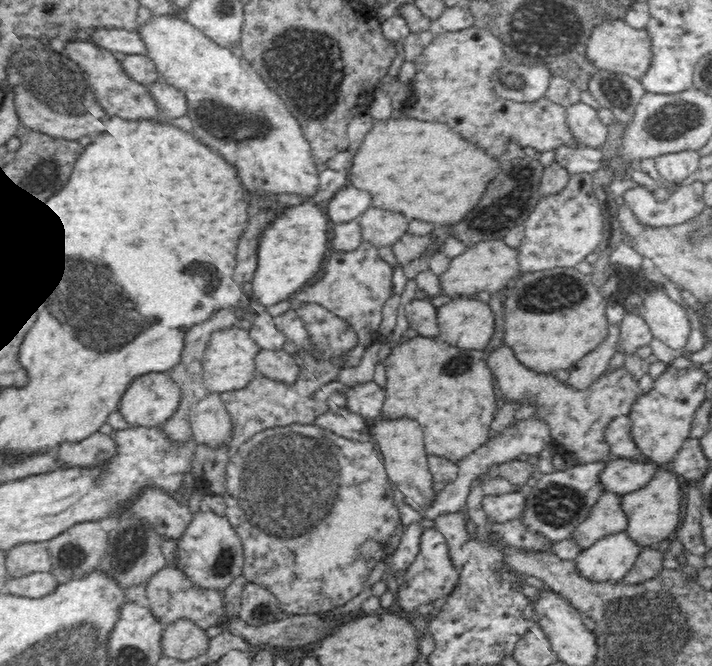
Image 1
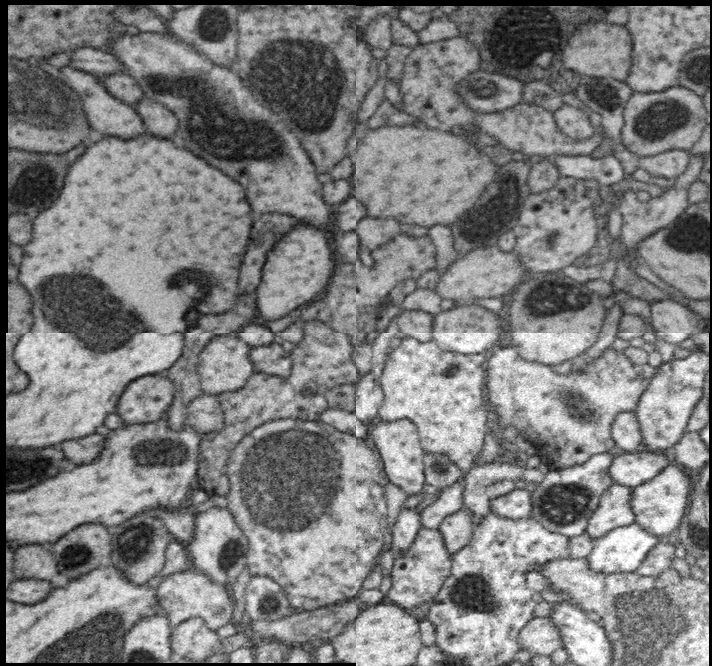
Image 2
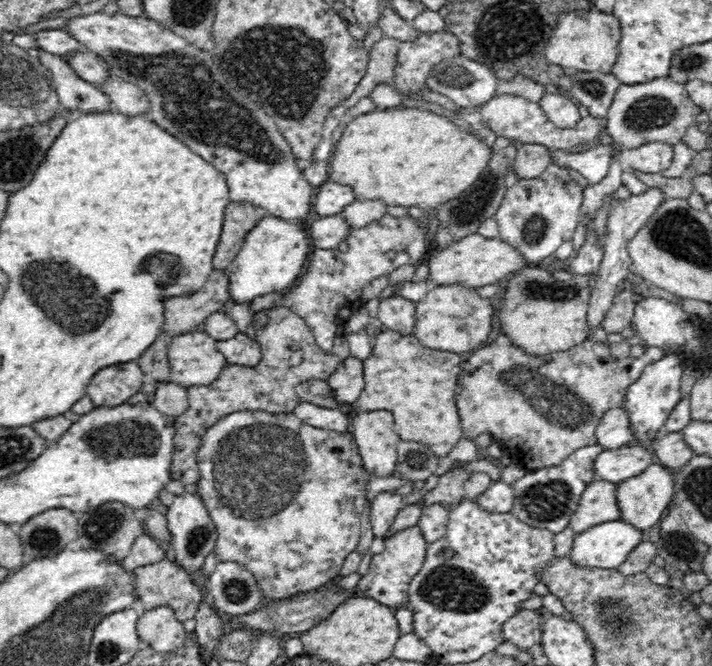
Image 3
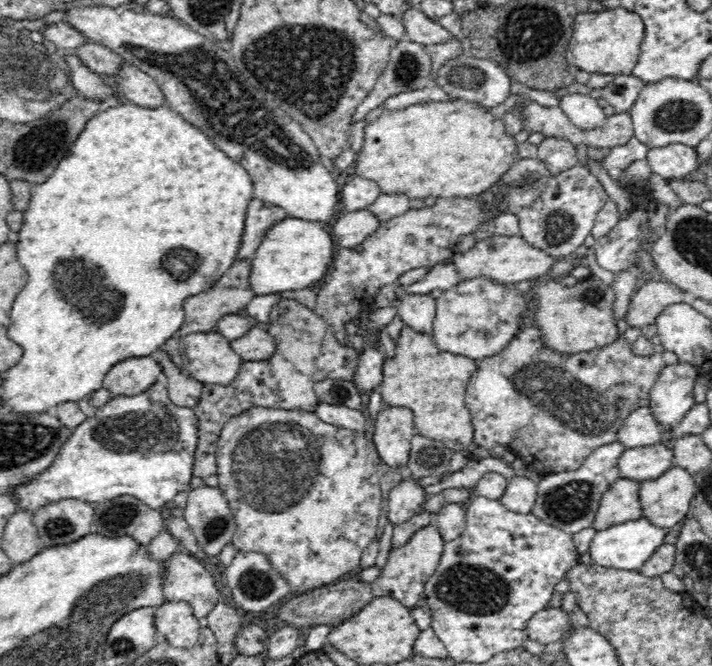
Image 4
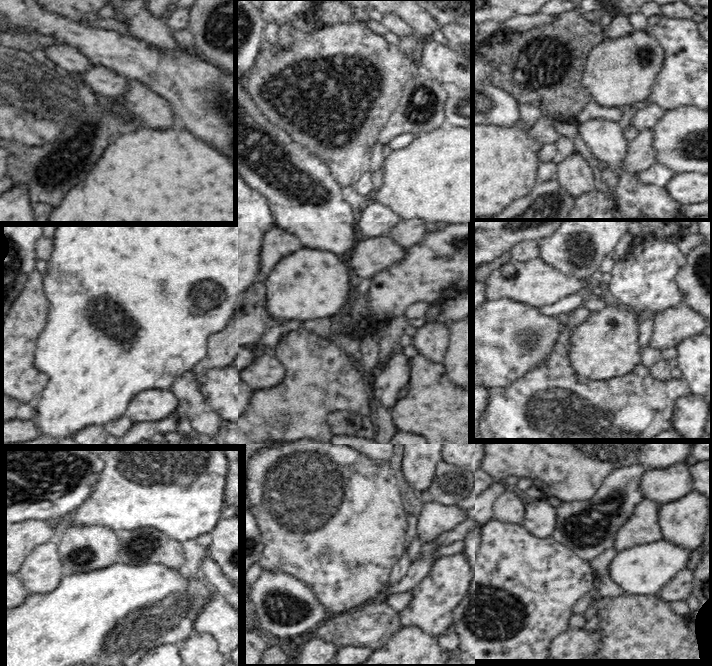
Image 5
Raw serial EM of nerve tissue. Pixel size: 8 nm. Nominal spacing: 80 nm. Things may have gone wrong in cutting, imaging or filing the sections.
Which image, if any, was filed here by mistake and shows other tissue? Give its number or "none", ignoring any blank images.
none

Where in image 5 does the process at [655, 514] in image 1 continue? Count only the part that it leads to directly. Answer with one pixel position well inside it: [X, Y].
[684, 523]

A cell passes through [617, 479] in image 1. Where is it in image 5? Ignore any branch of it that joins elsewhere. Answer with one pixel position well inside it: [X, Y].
[665, 487]

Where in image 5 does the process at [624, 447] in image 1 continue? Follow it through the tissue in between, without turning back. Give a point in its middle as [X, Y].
[667, 449]

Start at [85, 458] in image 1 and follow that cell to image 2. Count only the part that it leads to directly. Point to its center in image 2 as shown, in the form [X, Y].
[84, 452]

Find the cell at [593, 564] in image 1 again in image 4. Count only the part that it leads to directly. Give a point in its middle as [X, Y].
[627, 545]

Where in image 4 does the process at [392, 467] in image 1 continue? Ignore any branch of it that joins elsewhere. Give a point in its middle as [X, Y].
[394, 427]

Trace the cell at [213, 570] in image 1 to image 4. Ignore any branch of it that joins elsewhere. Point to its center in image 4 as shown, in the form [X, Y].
[208, 515]

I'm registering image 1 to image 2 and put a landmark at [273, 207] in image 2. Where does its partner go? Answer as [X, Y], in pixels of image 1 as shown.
[273, 191]

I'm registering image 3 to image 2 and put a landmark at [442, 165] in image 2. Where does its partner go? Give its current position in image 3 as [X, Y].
[427, 155]

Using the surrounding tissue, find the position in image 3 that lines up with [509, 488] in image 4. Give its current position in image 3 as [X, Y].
[492, 486]

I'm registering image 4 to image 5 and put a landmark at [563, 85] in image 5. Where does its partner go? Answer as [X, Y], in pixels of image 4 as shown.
[545, 56]

